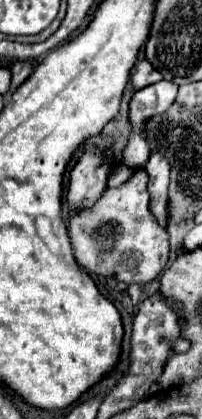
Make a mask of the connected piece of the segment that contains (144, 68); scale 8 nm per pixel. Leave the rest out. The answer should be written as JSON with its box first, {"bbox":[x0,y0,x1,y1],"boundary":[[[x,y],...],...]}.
{"bbox":[130,59,162,89],"boundary":[[[142,59],[142,61],[138,61],[136,67],[134,67],[130,85],[132,85],[134,89],[142,89],[142,87],[148,87],[148,85],[160,81],[160,79],[162,79],[162,75],[160,75],[146,59]]]}

